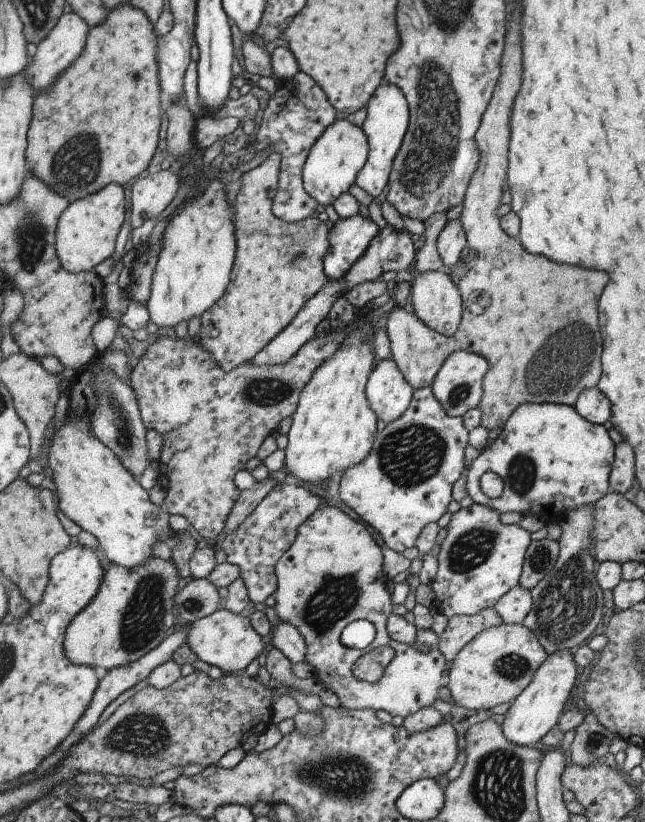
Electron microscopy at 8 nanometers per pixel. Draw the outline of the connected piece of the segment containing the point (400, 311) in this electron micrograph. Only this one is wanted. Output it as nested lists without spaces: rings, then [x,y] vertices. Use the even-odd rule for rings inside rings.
[[[394,303],[385,321],[386,334],[390,342],[391,358],[397,365],[403,378],[412,386],[412,389],[430,385],[435,373],[443,361],[455,350],[458,350],[453,337],[440,335],[438,332],[425,326],[414,313],[406,312],[402,306]]]

